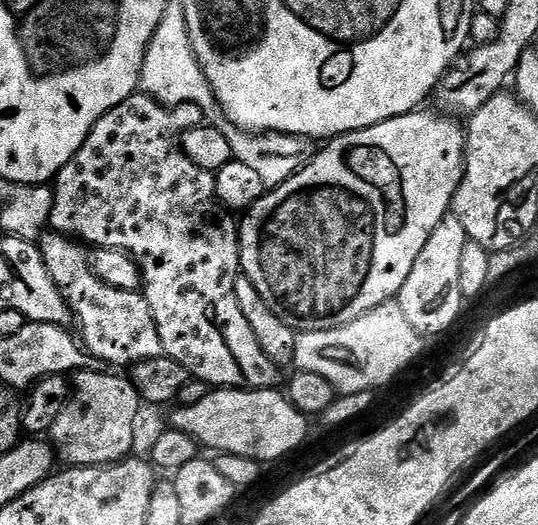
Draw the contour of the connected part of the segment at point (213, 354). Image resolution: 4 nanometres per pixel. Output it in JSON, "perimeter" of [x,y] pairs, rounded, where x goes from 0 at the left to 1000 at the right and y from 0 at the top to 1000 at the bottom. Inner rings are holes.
{"perimeter":[[[255,173],[242,187],[234,187],[234,194],[219,194],[219,202],[212,202],[212,210],[204,210],[197,217],[190,217],[190,225],[182,225],[182,232],[167,248],[160,270],[152,270],[145,293],[138,293],[138,301],[130,301],[130,309],[123,309],[119,322],[104,333],[97,368],[100,392],[97,394],[95,432],[119,450],[132,450],[147,457],[151,467],[171,465],[173,474],[210,472],[236,480],[247,495],[258,501],[264,562],[268,573],[279,583],[279,598],[294,621],[294,644],[301,644],[305,676],[314,678],[323,690],[338,690],[338,697],[346,697],[351,718],[372,724],[396,741],[506,739],[511,733],[511,724],[520,716],[522,703],[494,674],[494,667],[487,667],[487,659],[480,659],[480,644],[472,644],[472,629],[465,629],[465,613],[457,613],[439,566],[439,530],[450,518],[441,421],[435,417],[433,406],[416,396],[401,379],[400,333],[375,324],[375,316],[361,316],[361,309],[353,309],[353,301],[346,297],[342,284],[335,278],[335,261],[377,229],[379,219],[375,210],[368,210],[368,202],[335,198],[327,206],[312,206],[264,173]]]}

